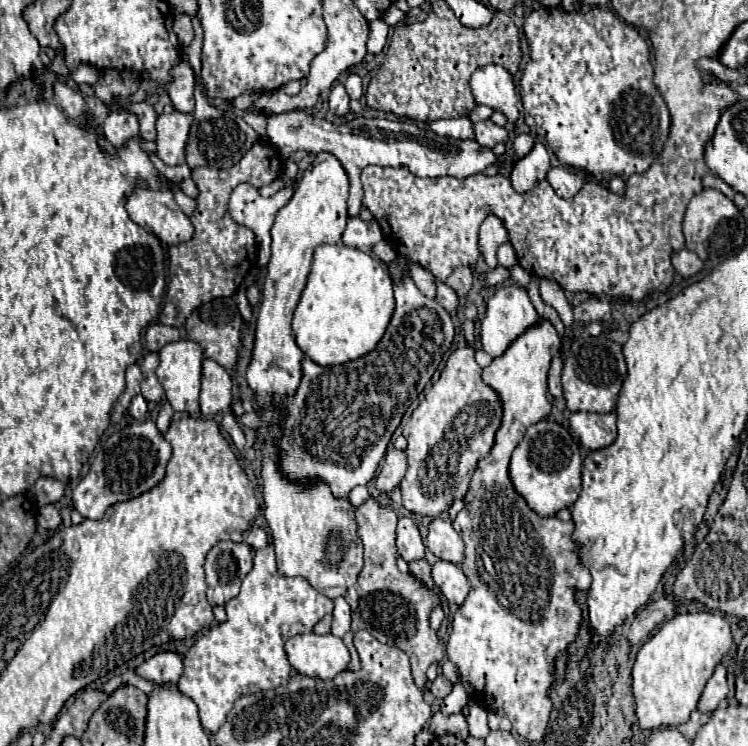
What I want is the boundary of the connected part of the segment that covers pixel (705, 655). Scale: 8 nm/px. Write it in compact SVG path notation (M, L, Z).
M698 611L678 613L648 639L634 661L632 687L636 699L636 717L642 729L660 725L682 725L696 709L706 681L732 645L730 623L722 613Z

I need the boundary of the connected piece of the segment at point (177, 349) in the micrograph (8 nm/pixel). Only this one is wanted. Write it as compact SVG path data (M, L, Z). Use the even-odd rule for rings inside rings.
M182 339L178 343L170 343L162 347L160 351L160 367L158 367L158 379L164 385L166 397L174 411L178 413L198 413L200 411L200 365L202 365L202 349L198 343L190 339Z

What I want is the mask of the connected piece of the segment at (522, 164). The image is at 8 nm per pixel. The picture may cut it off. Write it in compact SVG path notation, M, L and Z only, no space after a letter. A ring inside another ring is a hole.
M536 143L534 149L530 151L530 155L526 155L524 159L520 159L514 167L512 167L512 187L518 193L526 193L530 191L538 181L546 179L550 171L550 157L548 157L548 149L542 143Z

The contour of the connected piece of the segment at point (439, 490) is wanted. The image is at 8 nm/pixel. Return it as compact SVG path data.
M468 345L456 349L448 357L440 373L440 379L430 387L430 391L426 391L424 401L420 401L420 405L414 409L412 417L404 425L402 435L408 439L408 447L406 447L408 471L400 483L400 489L402 489L404 507L416 515L438 517L440 513L448 511L454 499L462 499L478 459L488 455L490 447L494 445L494 433L502 419L502 403L498 395L494 395L494 391L486 387L486 383L482 383L480 373L482 369L474 361L474 349Z

